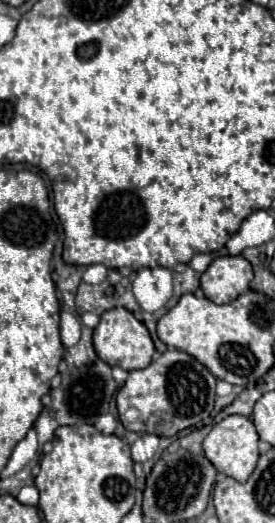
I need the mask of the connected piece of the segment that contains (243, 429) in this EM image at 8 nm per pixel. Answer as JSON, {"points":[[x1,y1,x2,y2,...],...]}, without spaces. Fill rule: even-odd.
{"points":[[229,415,223,421,219,421,211,429,211,433,205,437,203,451,219,473,233,477,235,481,245,481,255,469,255,463,257,463,257,457,259,457,257,445,259,445,259,437,257,437,253,421,243,417,243,415]]}

